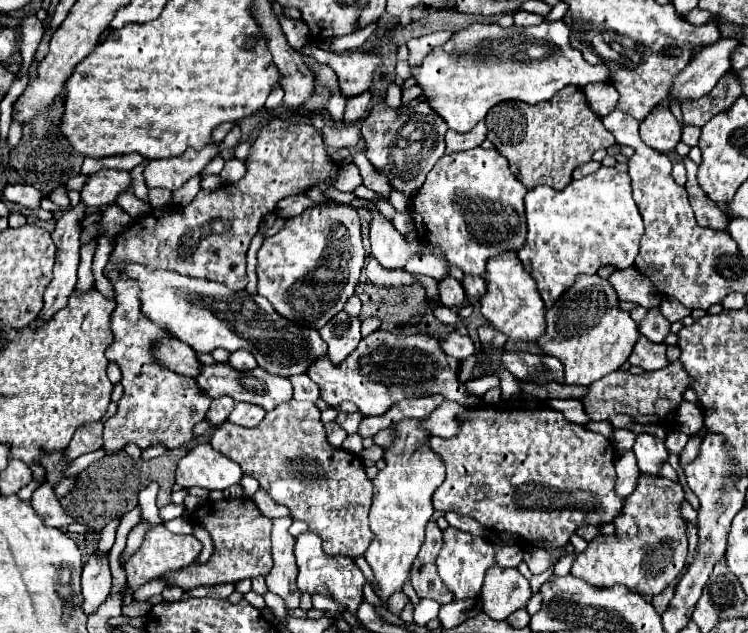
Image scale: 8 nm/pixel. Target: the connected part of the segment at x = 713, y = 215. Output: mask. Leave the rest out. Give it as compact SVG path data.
M686 156L682 162L684 162L686 172L688 172L686 190L688 190L688 198L690 198L690 204L692 204L692 208L694 208L694 214L696 214L698 224L708 226L708 228L726 230L726 224L728 224L726 214L724 214L724 212L702 192L702 188L698 186L698 178L696 178L698 166L696 166L688 156Z

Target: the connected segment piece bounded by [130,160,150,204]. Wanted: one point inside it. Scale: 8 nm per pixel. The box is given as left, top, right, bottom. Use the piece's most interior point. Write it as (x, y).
(139, 188)

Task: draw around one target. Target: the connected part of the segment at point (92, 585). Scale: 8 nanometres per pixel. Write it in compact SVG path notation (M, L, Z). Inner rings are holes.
M92 554L82 570L82 612L86 616L94 614L98 606L108 598L112 590L112 576L110 576L110 566L108 566L108 556L98 558Z

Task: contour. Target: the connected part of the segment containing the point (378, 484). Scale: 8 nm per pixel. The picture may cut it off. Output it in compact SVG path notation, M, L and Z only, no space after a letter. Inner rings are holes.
M404 418L398 424L394 424L394 442L392 442L392 446L384 448L386 468L380 470L378 476L372 480L374 482L374 498L372 498L372 508L370 508L370 530L374 532L374 540L370 544L370 548L366 550L364 558L370 564L376 580L378 580L376 594L384 604L388 602L388 596L394 592L400 592L402 584L410 578L412 562L418 556L418 550L424 542L424 526L434 514L432 494L444 482L444 476L446 476L444 462L428 446L432 434L426 432L424 428L420 428L420 422L422 420L418 420L418 418Z

